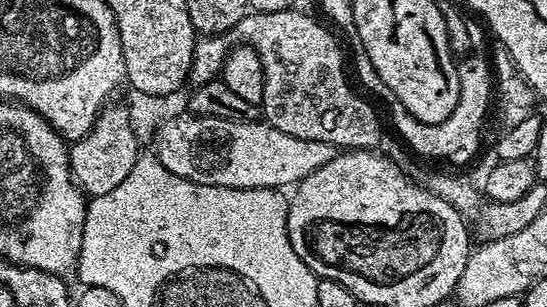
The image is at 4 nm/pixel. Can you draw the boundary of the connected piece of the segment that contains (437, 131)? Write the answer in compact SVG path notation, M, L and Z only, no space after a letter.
M360 44L354 45L352 69L354 66L358 80L385 105L385 110L389 113L390 120L393 121L392 129L394 131L405 130L404 136L400 137L404 145L409 145L415 153L422 154L425 158L446 158L449 162L469 162L480 152L481 133L485 130L485 117L490 117L491 107L494 105L494 68L488 61L458 61L459 100L455 104L455 112L451 112L451 116L447 116L447 120L439 124L424 122L421 126L417 126L420 120L411 116L411 112L401 114L403 104L399 104L395 92L391 92L391 88L387 88L387 84L379 80L379 72L375 72L375 64L365 66L366 54L367 48L363 48Z

